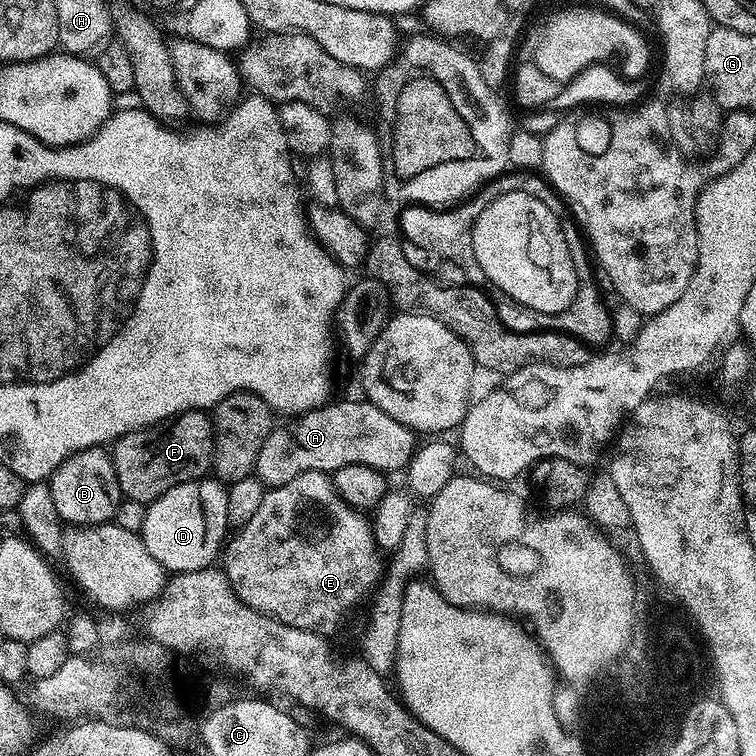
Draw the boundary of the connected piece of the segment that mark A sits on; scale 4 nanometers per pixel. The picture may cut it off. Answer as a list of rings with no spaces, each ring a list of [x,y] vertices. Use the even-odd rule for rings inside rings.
[[[367,398],[359,399],[333,399],[323,408],[302,412],[289,419],[281,428],[280,425],[273,427],[266,442],[262,442],[255,475],[268,488],[277,488],[303,472],[331,474],[351,464],[385,474],[404,470],[418,447],[417,433],[390,418],[390,414],[374,406]]]

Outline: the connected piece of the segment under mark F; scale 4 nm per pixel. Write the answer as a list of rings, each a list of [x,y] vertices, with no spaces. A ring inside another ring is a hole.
[[[204,410],[181,412],[161,424],[151,424],[149,428],[126,434],[110,448],[120,495],[147,506],[174,486],[203,480],[209,475],[213,450],[212,418]]]

